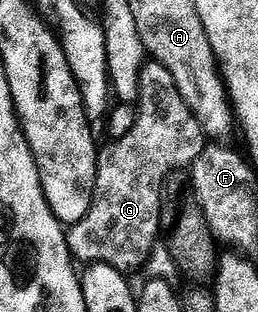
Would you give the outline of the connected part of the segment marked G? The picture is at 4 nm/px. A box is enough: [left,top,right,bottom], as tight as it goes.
[66,59,208,275]

